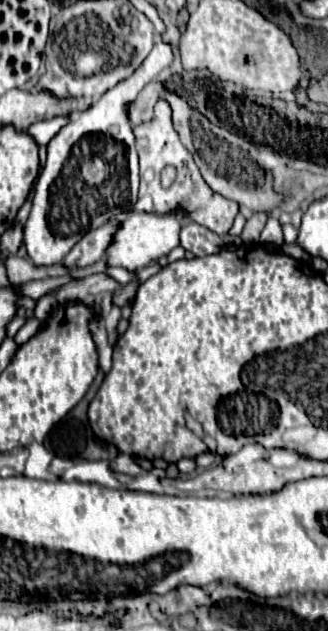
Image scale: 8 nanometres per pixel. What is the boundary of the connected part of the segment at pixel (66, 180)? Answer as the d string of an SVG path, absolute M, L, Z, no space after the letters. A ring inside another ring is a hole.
M159 41L129 79L109 89L87 111L69 117L69 123L49 141L47 163L39 175L31 215L23 229L23 241L33 265L61 263L83 233L97 229L119 211L129 211L137 201L139 163L135 137L127 121L127 105L171 63L171 43Z

